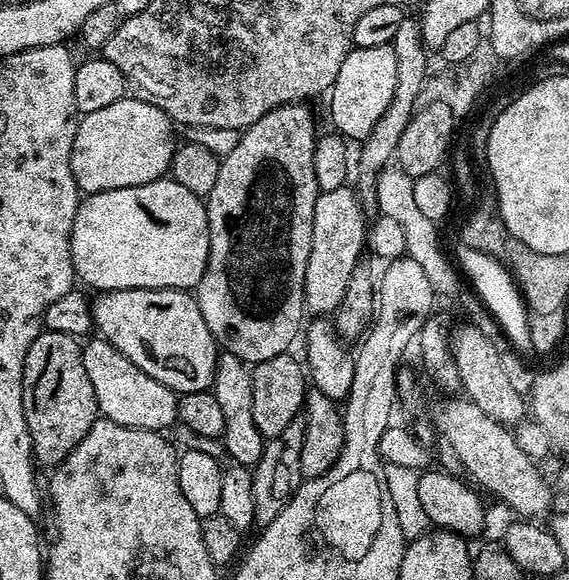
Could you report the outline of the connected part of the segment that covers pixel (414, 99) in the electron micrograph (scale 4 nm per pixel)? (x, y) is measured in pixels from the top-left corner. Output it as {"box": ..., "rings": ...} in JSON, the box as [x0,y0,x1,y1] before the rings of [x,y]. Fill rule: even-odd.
{"box":[355,19,431,215],"rings":[[[405,19],[402,22],[399,29],[395,31],[391,42],[397,60],[395,63],[395,95],[391,95],[391,103],[387,107],[387,111],[383,111],[379,123],[375,123],[375,127],[371,127],[371,135],[367,135],[365,140],[360,142],[361,158],[358,161],[356,158],[355,161],[355,181],[357,177],[355,192],[361,201],[362,209],[369,215],[378,212],[377,177],[396,158],[399,135],[403,135],[407,123],[418,108],[421,88],[425,86],[426,81],[431,76],[431,70],[429,70],[430,54],[421,38],[421,26],[414,22],[412,25],[410,21]]]}

